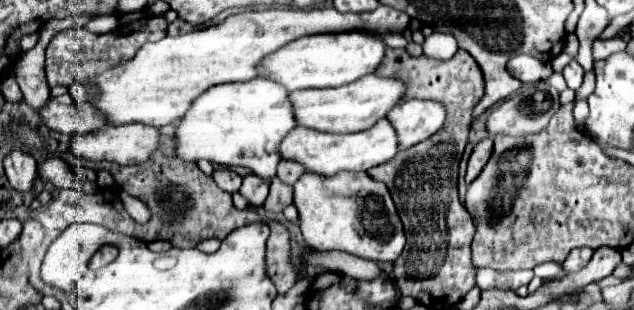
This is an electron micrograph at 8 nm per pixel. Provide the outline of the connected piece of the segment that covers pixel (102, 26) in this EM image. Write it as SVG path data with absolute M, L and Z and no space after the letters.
M99 16L99 18L93 18L85 28L95 34L105 34L105 32L113 32L117 24L119 24L117 16Z

